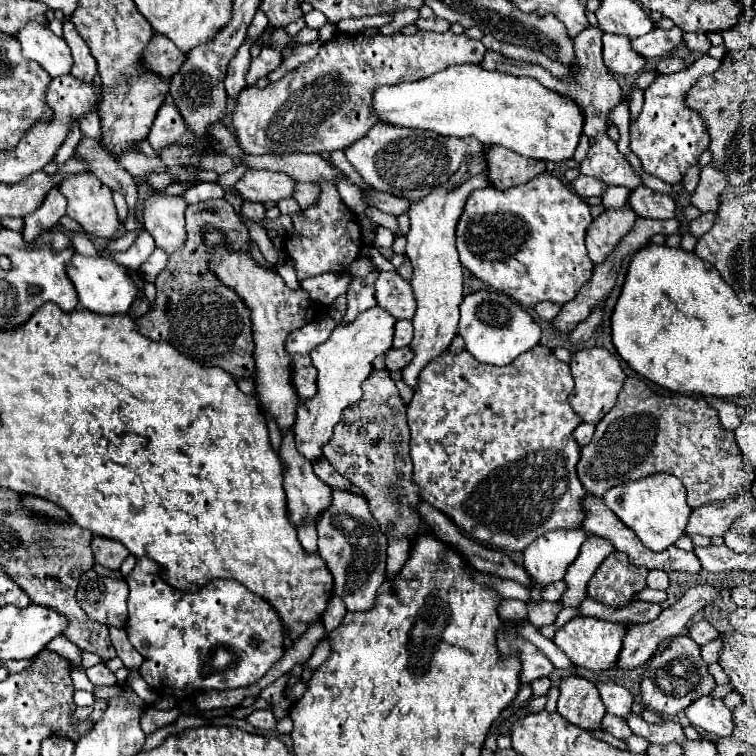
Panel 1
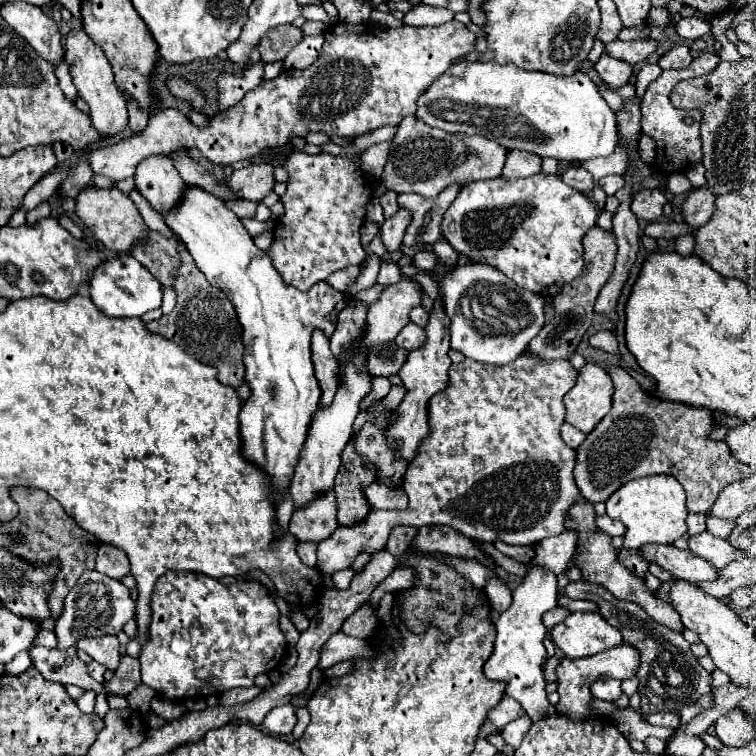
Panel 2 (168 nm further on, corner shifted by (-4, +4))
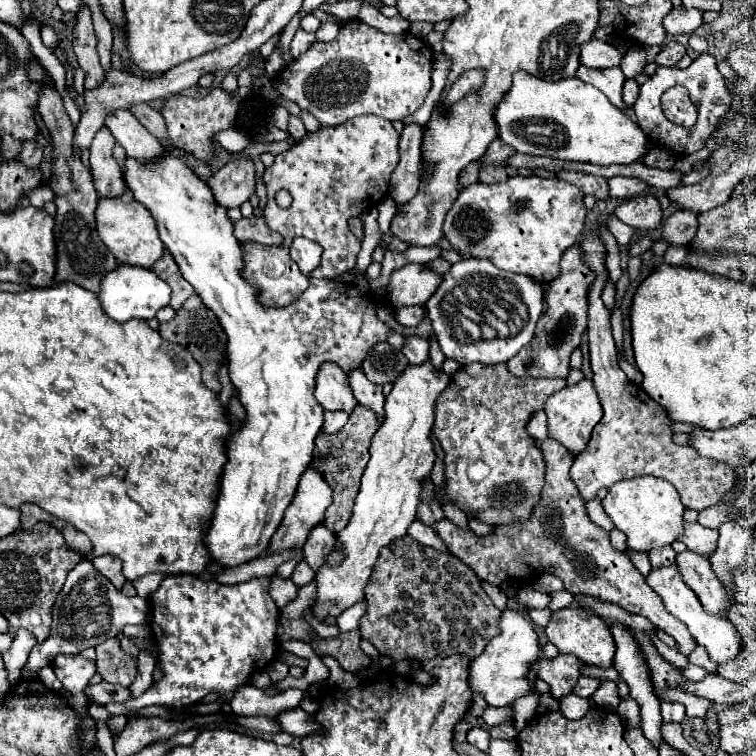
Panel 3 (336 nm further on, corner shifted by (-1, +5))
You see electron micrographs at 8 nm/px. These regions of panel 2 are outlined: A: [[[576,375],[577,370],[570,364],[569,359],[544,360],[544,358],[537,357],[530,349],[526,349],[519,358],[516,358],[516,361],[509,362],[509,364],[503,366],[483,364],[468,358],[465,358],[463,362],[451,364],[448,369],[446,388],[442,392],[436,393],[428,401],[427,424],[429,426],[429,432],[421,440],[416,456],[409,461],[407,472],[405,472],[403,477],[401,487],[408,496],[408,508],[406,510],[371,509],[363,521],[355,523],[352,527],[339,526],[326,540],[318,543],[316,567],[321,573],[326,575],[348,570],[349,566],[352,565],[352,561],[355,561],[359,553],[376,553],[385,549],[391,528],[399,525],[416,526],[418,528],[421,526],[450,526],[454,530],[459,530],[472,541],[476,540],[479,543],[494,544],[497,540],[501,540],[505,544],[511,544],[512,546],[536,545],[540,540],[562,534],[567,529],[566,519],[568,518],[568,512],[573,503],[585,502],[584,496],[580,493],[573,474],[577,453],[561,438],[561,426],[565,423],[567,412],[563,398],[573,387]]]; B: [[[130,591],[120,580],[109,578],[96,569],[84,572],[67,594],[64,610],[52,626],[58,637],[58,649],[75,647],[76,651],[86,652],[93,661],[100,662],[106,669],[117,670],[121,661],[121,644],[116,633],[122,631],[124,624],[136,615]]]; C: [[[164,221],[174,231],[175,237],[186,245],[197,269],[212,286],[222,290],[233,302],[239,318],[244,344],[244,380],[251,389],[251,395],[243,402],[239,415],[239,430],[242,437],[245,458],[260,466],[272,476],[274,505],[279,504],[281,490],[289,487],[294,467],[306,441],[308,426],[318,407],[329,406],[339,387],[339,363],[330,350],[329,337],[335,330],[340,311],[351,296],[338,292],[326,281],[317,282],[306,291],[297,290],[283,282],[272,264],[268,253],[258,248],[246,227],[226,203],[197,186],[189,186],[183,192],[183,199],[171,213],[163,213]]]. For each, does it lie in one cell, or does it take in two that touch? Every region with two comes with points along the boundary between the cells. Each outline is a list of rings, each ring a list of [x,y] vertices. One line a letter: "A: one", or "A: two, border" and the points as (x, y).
A: one
B: two, border (115, 634), (105, 632), (98, 636), (82, 636), (75, 643), (75, 646)
C: two, border (328, 337), (319, 328), (310, 336), (310, 358), (320, 390), (319, 406)

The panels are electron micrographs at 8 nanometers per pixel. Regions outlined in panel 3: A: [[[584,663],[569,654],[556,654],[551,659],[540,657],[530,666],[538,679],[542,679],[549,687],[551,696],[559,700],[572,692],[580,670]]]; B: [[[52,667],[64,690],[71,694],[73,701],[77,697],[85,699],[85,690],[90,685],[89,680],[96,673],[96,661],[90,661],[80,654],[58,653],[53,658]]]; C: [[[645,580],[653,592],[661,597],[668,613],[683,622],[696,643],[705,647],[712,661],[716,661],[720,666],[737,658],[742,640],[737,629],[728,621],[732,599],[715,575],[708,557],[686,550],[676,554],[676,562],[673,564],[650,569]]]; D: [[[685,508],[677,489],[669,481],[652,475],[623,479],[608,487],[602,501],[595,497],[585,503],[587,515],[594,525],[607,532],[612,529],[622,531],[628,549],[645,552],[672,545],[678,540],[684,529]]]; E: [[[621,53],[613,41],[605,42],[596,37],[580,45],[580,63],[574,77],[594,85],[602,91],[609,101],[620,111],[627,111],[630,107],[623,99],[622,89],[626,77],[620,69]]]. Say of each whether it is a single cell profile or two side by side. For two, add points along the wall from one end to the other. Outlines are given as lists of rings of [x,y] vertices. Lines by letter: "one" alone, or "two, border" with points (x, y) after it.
A: one
B: one
C: two, border (676, 561), (682, 580), (694, 592), (702, 607), (709, 614), (727, 618)
D: two, border (601, 501), (602, 509), (614, 525), (614, 528)
E: two, border (581, 65), (584, 64), (590, 68), (619, 66)

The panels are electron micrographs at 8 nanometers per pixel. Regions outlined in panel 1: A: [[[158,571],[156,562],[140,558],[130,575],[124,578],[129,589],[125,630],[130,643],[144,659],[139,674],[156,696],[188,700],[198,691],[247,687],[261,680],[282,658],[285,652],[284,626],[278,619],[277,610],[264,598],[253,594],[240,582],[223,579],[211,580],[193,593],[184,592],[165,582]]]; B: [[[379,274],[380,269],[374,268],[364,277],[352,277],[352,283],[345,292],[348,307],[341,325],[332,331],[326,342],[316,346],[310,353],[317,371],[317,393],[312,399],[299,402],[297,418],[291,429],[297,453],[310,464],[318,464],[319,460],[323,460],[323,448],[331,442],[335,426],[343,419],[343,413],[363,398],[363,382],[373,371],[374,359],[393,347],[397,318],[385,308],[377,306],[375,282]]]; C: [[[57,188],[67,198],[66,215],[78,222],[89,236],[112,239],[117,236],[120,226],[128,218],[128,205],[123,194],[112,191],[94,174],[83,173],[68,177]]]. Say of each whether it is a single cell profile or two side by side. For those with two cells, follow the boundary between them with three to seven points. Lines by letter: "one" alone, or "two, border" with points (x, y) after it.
A: one
B: two, border (376, 305), (364, 309), (352, 321), (341, 325)
C: two, border (112, 191), (111, 199), (117, 217), (122, 223)

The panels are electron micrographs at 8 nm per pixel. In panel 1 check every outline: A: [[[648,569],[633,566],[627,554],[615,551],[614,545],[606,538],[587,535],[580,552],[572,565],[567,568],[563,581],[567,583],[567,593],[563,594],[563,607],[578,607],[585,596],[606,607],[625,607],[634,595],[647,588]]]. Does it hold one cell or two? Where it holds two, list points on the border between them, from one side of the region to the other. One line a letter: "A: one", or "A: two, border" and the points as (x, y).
A: two, border (614, 551), (595, 569), (587, 580), (587, 595)

